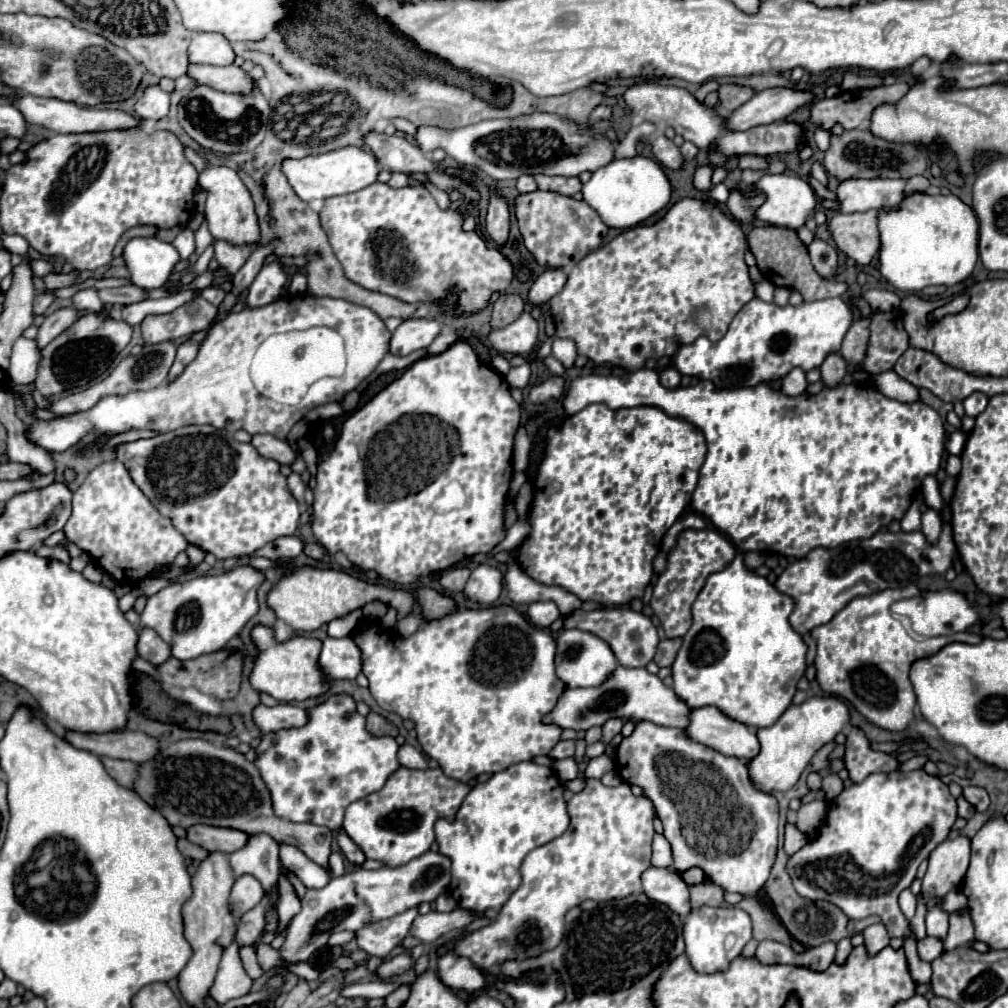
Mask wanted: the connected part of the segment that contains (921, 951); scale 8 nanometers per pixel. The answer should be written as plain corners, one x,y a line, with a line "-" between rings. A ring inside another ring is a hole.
930,937
918,941
918,955
922,961
934,961
938,955
942,955
942,941

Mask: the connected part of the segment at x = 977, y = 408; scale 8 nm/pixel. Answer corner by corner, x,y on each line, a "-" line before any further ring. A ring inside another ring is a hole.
974,393
964,399
964,411
968,417
978,417
988,405
988,397
982,393

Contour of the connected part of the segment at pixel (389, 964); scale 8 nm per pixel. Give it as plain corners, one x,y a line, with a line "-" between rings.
403,953
396,955
394,959
388,959
388,961
384,961
384,965
380,967
378,975
382,975
382,977
388,977
388,975
402,973
402,971
407,971
408,967
411,967
412,963
413,960
409,954

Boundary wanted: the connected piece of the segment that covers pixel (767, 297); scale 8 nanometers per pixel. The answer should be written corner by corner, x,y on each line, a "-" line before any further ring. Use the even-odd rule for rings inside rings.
768,279
755,282
755,295
766,302
773,302
775,285

